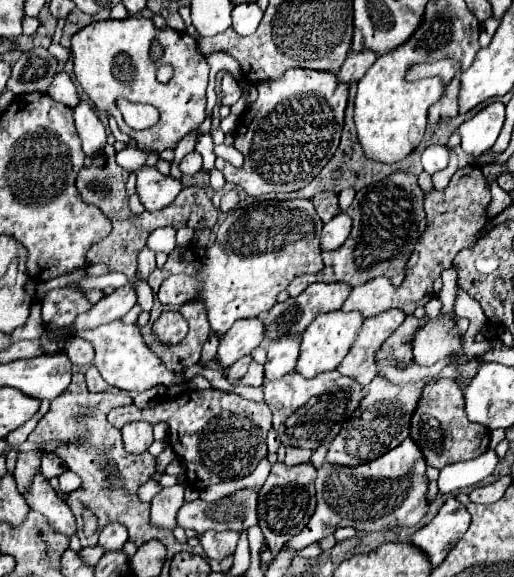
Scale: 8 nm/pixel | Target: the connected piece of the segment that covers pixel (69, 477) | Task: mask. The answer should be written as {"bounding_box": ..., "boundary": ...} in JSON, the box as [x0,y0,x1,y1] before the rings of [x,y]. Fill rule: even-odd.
{"bounding_box":[59,470,81,492],"boundary":[[[67,470],[67,472],[63,472],[63,476],[59,476],[59,488],[63,492],[71,492],[71,490],[75,490],[79,486],[81,486],[81,478],[75,472]]]}

